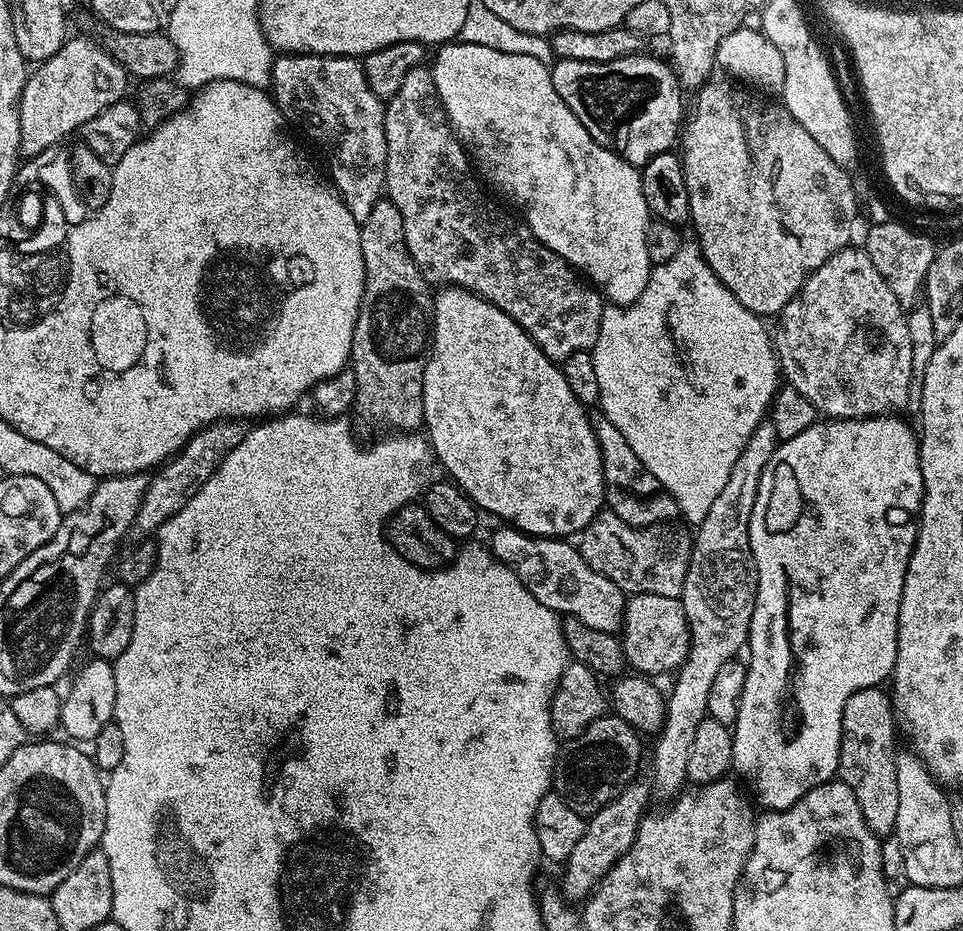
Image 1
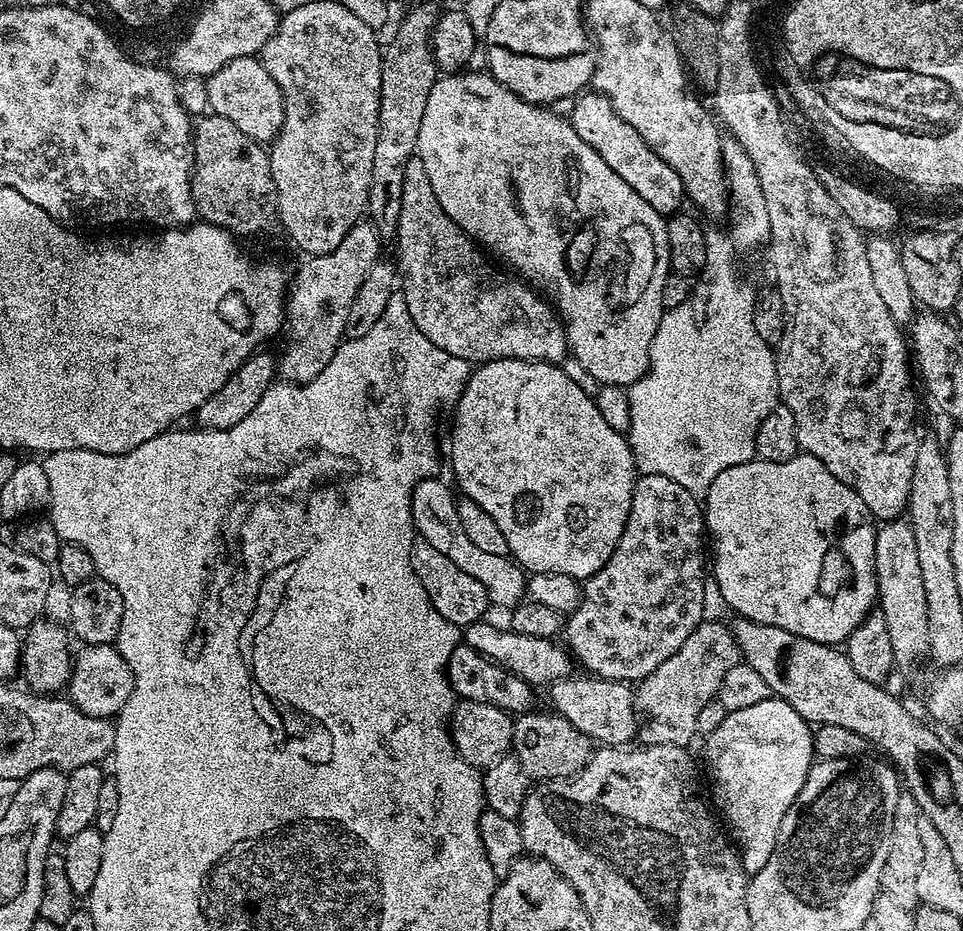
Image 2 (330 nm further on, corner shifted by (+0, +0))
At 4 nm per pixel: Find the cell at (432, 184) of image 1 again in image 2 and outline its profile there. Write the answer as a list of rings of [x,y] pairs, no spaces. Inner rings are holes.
[[[419,155],[412,156],[410,162],[406,162],[402,210],[396,223],[395,244],[400,255],[398,276],[402,281],[410,318],[414,318],[414,326],[418,326],[418,330],[422,330],[422,334],[438,346],[438,350],[450,354],[453,360],[467,360],[472,366],[479,366],[487,360],[537,360],[543,364],[559,365],[560,359],[569,355],[568,336],[564,333],[555,307],[523,279],[499,272],[487,260],[489,257],[481,251],[476,241],[448,217],[438,198],[434,198],[434,186],[430,186],[430,178],[426,178]]]

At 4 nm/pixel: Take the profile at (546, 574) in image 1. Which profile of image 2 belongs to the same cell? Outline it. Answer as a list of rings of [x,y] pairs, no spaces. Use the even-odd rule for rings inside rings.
[[[440,478],[423,480],[416,484],[416,489],[412,492],[412,526],[415,535],[430,542],[434,550],[446,554],[446,558],[450,558],[454,566],[466,570],[470,578],[478,578],[478,582],[486,586],[486,594],[495,607],[497,604],[505,610],[515,608],[526,596],[524,569],[508,556],[485,554],[483,550],[478,550],[478,546],[474,546],[474,542],[470,542],[470,538],[466,538],[466,530],[462,530],[462,522],[458,519],[457,497],[452,496],[453,489],[449,488],[440,481]]]

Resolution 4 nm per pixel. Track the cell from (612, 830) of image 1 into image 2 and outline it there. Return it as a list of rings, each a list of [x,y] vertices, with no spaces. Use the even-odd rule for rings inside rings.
[[[706,618],[696,627],[694,634],[682,642],[678,654],[662,662],[654,674],[635,685],[636,711],[642,717],[639,739],[645,745],[673,744],[679,748],[691,745],[691,740],[698,736],[696,727],[702,706],[719,697],[722,678],[726,678],[726,674],[730,674],[732,667],[741,660],[731,627]]]

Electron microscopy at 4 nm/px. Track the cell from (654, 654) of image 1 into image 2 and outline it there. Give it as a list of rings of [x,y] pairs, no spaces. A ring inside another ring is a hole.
[[[477,622],[467,625],[462,632],[463,643],[469,644],[471,648],[478,650],[478,654],[490,658],[496,664],[501,664],[527,684],[551,686],[565,679],[573,671],[571,668],[574,668],[574,661],[571,655],[555,639],[530,638],[526,634],[518,634],[511,630],[499,632],[494,625],[488,623]]]

